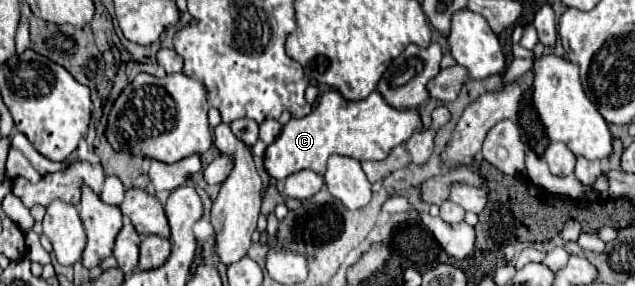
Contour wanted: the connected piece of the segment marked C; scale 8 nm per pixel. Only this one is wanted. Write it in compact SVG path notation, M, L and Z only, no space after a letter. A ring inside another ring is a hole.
M332 89L320 97L310 115L290 119L290 123L284 125L278 139L268 145L264 167L274 179L286 179L302 169L312 169L318 175L324 175L330 155L346 155L358 161L382 161L396 145L404 145L416 131L422 131L418 109L394 109L378 91L372 91L360 101L346 101L336 89Z

